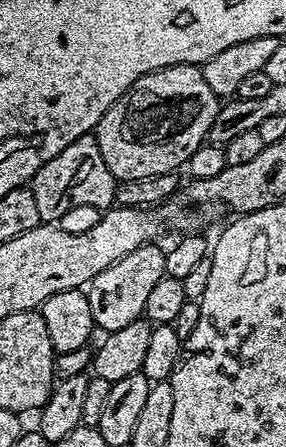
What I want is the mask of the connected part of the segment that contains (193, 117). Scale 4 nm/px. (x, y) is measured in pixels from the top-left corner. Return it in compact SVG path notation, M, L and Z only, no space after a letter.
M176 64L170 68L160 68L157 72L149 72L133 83L97 123L95 135L99 154L103 154L103 162L107 162L111 174L118 181L177 172L180 164L181 167L188 165L192 155L206 143L218 107L219 98L215 90L207 86L207 78L203 78L198 65Z

